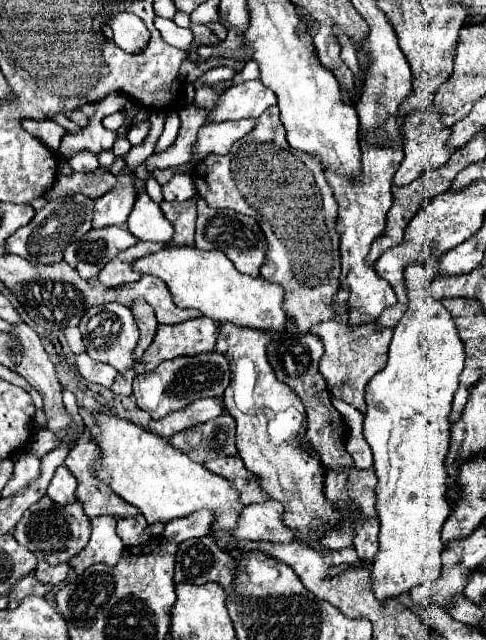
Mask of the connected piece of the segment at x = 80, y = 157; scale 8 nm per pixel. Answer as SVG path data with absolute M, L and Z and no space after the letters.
M74 153L72 157L68 157L68 165L74 169L74 171L96 171L100 167L98 159L94 153Z

